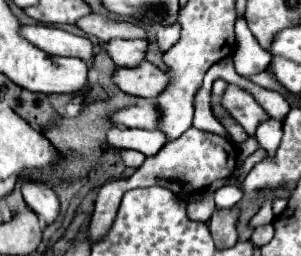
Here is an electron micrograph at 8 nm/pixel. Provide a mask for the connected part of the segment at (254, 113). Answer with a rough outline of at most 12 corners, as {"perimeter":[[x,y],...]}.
{"perimeter":[[228,84],[222,106],[232,118],[254,118],[258,124],[268,120],[266,110],[256,98]]}

